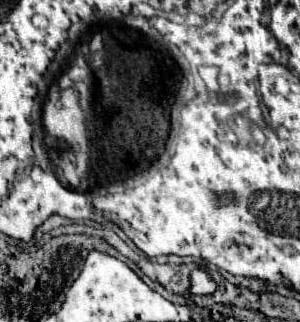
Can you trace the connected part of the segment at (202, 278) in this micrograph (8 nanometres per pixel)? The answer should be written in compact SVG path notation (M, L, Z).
M196 267L190 273L190 281L192 281L192 287L190 287L192 297L212 297L216 291L216 281L212 279L212 275L206 269Z

